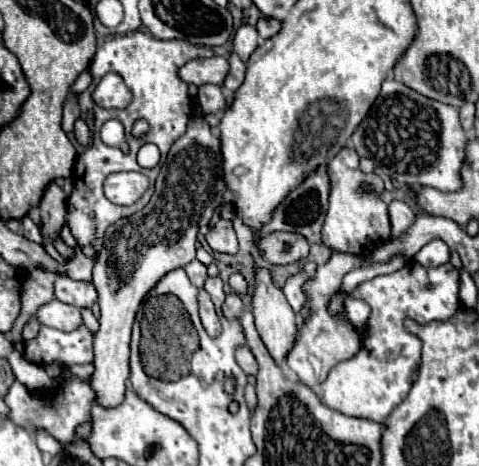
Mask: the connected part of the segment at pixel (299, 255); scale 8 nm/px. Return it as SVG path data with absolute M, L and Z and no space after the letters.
M274 231L260 239L260 251L268 263L286 265L286 263L306 259L308 251L310 251L310 243L300 233Z

